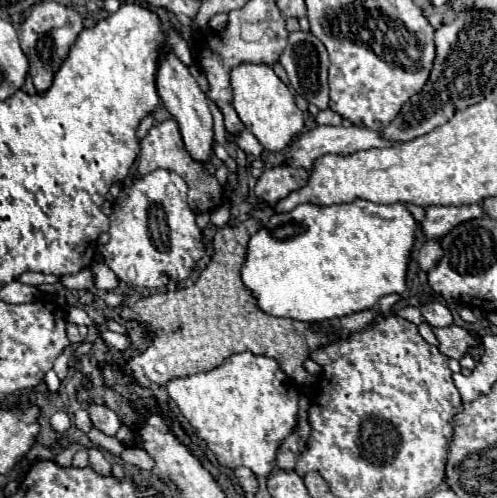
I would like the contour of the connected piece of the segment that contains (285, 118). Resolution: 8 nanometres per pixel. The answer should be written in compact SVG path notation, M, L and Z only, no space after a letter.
M243 62L231 70L231 88L233 88L233 108L239 114L245 128L273 152L285 150L289 142L303 130L303 114L295 106L295 96L291 90L277 78L277 74L267 64Z

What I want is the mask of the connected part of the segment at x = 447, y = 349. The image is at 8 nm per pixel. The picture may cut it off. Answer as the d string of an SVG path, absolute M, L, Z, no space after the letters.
M447 326L447 328L433 328L437 340L439 340L439 352L447 358L461 360L465 352L475 344L475 338L459 326Z

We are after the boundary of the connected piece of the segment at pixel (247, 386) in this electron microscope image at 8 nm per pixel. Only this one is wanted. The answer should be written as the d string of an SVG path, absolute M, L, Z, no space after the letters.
M249 352L233 354L229 356L221 366L209 370L191 374L185 378L175 378L167 384L169 396L175 400L181 414L191 422L191 426L197 430L199 438L207 442L207 446L213 450L217 460L229 468L247 466L257 476L267 478L271 470L275 468L275 452L285 438L285 434L293 432L293 426L297 422L297 386L293 380L289 380L277 366L273 358L255 356Z

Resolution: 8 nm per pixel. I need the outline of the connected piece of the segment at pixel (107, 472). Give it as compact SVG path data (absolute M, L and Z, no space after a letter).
M99 448L89 450L89 466L99 474L99 476L111 476L111 464L105 460L103 452Z

